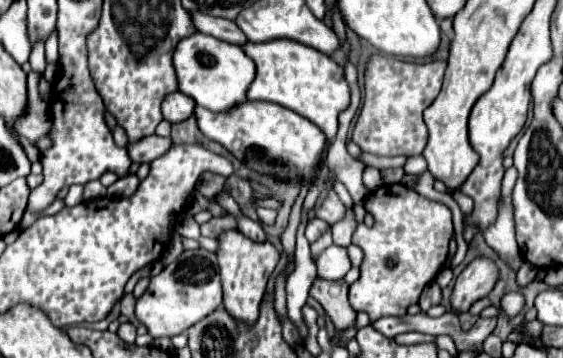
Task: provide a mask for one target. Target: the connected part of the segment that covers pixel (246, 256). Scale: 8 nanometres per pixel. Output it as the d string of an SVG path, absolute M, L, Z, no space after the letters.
M224 230L218 234L216 256L218 256L222 288L224 288L224 308L236 320L254 324L258 318L258 308L260 308L262 296L266 292L268 278L280 260L280 250L268 240L254 242L248 236L244 236L240 230Z

